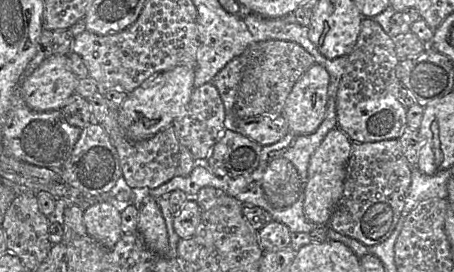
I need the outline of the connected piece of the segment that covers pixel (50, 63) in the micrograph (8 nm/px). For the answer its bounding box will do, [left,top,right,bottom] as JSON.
[19,54,78,112]

